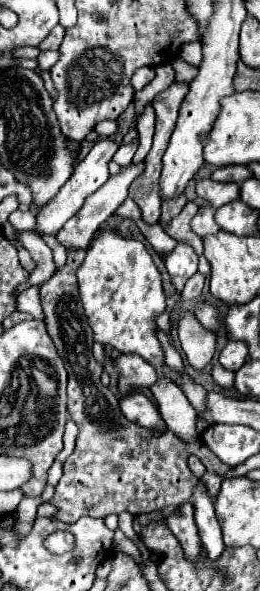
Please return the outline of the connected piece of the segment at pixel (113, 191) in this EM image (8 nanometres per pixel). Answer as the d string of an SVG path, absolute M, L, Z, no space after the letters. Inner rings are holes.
M144 161L142 163L130 163L126 167L120 167L120 173L110 177L94 195L90 195L82 209L78 211L78 215L74 215L72 219L68 219L68 223L58 231L56 239L64 245L64 247L80 247L80 249L86 249L94 237L94 233L104 225L104 221L124 203L124 199L128 197L128 189L130 189L130 183L142 173L142 167L144 167Z

